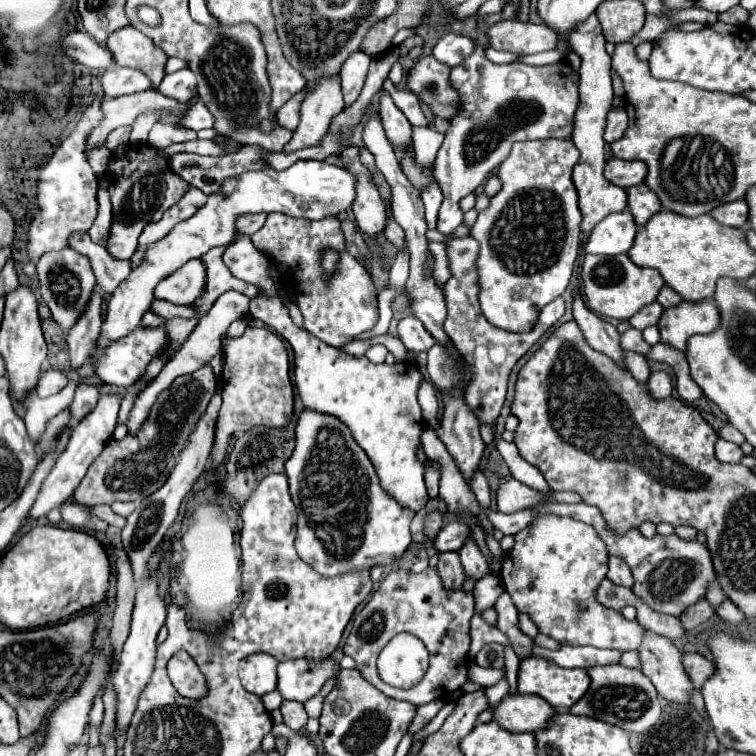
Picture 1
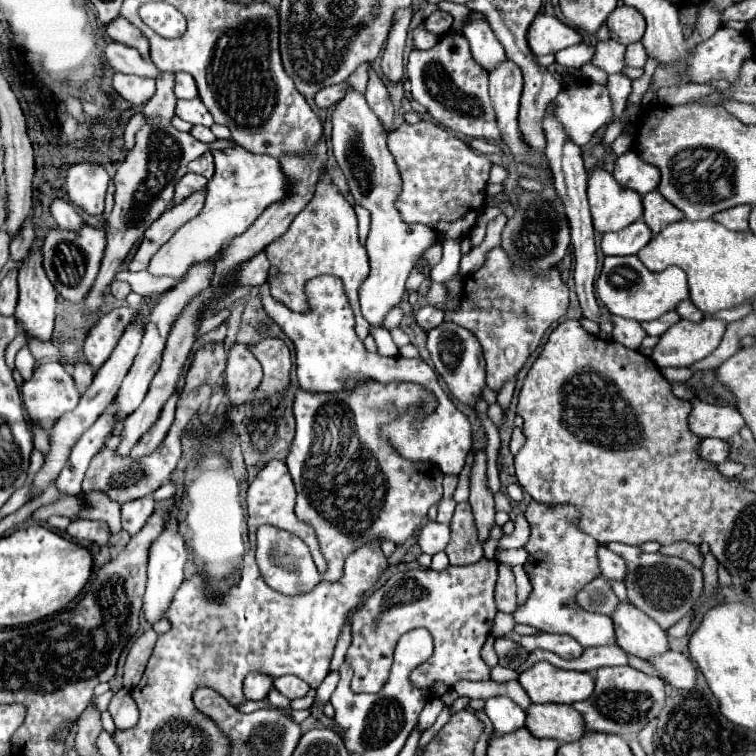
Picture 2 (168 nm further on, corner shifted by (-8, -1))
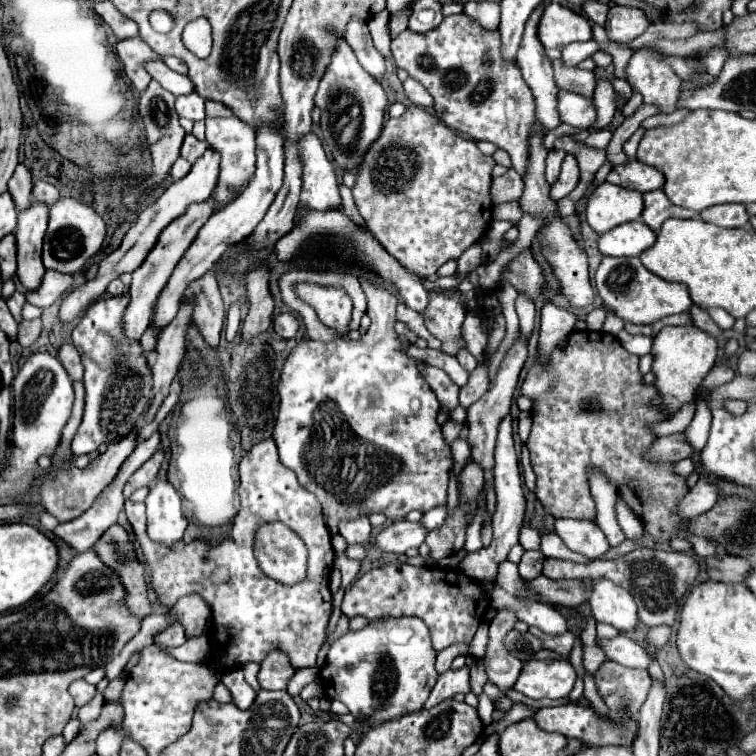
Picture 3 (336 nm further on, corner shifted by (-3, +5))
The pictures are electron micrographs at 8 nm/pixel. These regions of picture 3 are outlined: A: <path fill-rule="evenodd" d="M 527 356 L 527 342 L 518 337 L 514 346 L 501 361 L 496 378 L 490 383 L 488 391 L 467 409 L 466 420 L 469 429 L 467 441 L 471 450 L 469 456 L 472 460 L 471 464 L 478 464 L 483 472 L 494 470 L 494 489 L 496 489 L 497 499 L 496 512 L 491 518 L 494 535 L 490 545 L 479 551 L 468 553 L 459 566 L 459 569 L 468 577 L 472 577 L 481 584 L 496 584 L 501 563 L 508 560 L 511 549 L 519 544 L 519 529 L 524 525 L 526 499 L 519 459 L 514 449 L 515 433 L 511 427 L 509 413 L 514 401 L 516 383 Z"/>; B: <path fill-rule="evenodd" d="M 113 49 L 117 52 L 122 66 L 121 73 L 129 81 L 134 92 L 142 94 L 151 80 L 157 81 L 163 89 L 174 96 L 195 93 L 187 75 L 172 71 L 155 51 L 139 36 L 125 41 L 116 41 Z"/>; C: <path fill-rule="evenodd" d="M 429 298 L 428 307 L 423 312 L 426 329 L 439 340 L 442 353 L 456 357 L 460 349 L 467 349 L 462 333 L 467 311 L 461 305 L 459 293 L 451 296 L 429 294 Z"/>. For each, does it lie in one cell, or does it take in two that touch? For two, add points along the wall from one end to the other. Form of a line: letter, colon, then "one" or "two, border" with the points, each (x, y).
A: two, border (509, 414), (499, 423), (497, 428), (493, 468)
B: two, border (159, 58), (150, 58), (142, 66), (151, 79)
C: one

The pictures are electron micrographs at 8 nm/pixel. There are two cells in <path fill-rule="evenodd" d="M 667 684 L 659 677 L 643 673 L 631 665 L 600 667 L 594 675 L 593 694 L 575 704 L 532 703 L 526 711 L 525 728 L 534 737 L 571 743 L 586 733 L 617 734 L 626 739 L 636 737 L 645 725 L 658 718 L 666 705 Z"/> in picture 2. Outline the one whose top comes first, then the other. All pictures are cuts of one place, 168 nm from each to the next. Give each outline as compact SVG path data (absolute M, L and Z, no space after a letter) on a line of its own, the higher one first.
M631 665L600 667L594 675L593 694L572 707L584 719L586 730L617 734L626 739L636 737L645 725L658 718L666 705L667 684L659 677L643 673Z
M532 703L526 711L525 728L534 737L571 743L586 733L583 717L572 704Z

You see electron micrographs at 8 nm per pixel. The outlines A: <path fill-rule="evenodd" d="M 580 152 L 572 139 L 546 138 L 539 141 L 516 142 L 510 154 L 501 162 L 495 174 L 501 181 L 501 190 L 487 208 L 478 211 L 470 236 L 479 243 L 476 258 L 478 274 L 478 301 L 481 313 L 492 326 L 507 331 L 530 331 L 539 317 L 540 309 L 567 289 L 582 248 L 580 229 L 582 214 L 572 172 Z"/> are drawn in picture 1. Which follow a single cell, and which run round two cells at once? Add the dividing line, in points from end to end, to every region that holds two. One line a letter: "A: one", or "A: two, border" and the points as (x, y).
A: one

